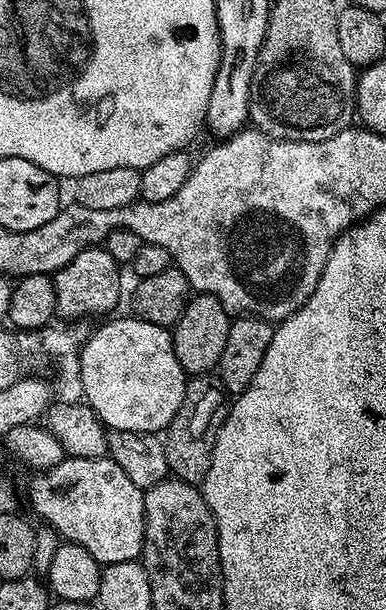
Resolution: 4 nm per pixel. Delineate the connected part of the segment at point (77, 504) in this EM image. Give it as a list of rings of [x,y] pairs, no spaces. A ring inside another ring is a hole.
[[[67,456],[57,466],[36,471],[32,476],[35,476],[31,480],[32,510],[66,543],[85,546],[101,566],[142,557],[144,489],[133,486],[117,462],[109,458]]]

